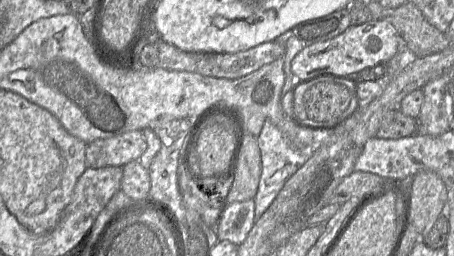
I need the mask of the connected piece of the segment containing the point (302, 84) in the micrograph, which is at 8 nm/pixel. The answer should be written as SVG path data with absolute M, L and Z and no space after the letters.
M332 74L321 75L297 82L292 91L293 114L288 115L288 118L299 125L318 128L321 131L336 128L360 108L356 82L345 77Z

